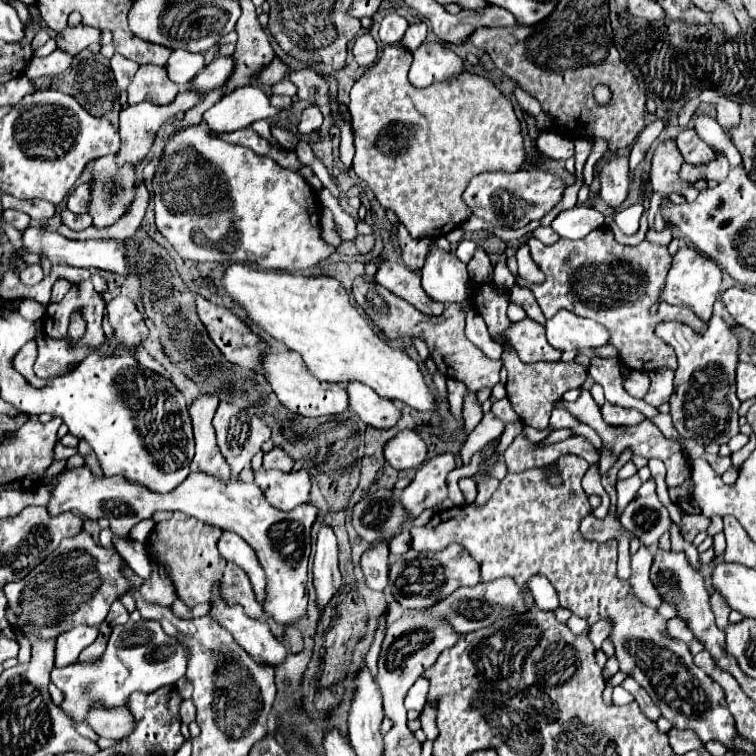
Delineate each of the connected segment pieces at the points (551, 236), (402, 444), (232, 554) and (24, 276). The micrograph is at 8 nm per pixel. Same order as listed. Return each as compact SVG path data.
M539 226L532 231L532 235L545 245L553 245L553 241L557 241L557 239L559 239L559 235L557 235L551 227Z
M401 431L385 445L385 459L399 471L411 471L425 463L427 445L415 431Z
M223 531L223 537L219 539L219 551L227 561L233 561L249 575L255 597L263 605L265 593L267 593L267 581L265 581L265 571L261 569L261 563L257 561L257 555L253 553L253 549L239 535Z
M27 265L23 271L21 271L21 281L25 285L37 285L39 281L43 279L43 267L41 265Z

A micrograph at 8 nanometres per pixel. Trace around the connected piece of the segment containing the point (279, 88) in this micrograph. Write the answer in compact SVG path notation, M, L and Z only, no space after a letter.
M281 79L281 81L277 81L271 89L273 89L275 95L289 95L289 97L297 95L297 87L295 87L289 79Z

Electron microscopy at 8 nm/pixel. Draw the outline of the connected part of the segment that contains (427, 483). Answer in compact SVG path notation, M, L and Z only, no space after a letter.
M437 455L429 459L415 475L411 485L401 491L403 505L413 513L413 517L421 515L425 509L437 507L443 499L447 499L447 473L453 471L457 463L453 455Z

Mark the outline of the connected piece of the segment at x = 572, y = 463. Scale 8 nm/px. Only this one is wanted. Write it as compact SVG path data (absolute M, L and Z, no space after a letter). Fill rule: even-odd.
M561 455L549 467L533 468L520 473L508 473L499 483L497 491L483 505L459 505L441 513L435 513L431 521L423 527L411 527L411 537L415 539L415 551L439 551L449 543L463 545L471 557L481 565L483 581L493 581L499 577L513 577L517 585L527 587L527 579L531 575L545 575L559 595L559 605L569 609L571 613L585 617L589 625L597 623L601 617L613 619L611 639L615 643L615 655L619 659L621 671L635 675L635 681L651 695L653 703L661 709L661 715L671 721L677 729L691 729L699 735L703 743L721 741L733 753L755 753L755 745L745 741L735 727L733 715L727 709L723 689L693 663L693 655L689 653L689 645L679 641L667 633L667 619L663 619L655 609L643 605L631 591L629 581L621 581L617 577L617 541L607 543L591 543L583 539L579 533L579 523L587 513L591 513L587 495L581 487L581 479L589 469L589 463L577 455ZM549 467L555 467L561 475L561 485L553 487L547 479Z

